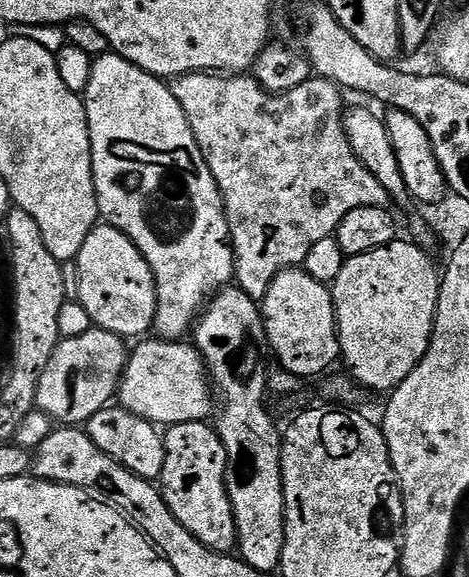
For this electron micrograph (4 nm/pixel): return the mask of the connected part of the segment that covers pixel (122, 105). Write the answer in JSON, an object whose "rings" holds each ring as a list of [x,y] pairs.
{"rings":[[[109,53],[92,60],[90,85],[82,92],[92,150],[94,189],[98,197],[100,218],[107,226],[118,229],[138,245],[146,257],[156,282],[155,334],[161,339],[180,341],[193,330],[206,300],[229,286],[236,274],[232,252],[232,234],[224,212],[224,198],[214,181],[214,173],[198,149],[190,121],[174,101],[171,86],[165,80],[138,69],[122,56]]]}

